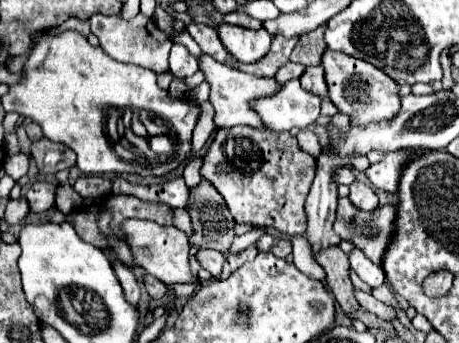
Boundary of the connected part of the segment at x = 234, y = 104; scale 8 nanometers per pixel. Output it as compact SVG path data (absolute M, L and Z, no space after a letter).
M201 53L199 57L199 69L205 75L205 81L211 87L209 93L209 101L215 109L215 125L217 127L235 127L235 125L255 125L255 129L263 129L259 125L259 117L255 117L255 113L251 113L249 101L253 101L255 97L267 97L267 93L275 93L275 89L279 89L279 83L275 79L263 79L263 77L255 77L249 73L243 73L235 67L229 67L225 63L215 61L211 55Z

